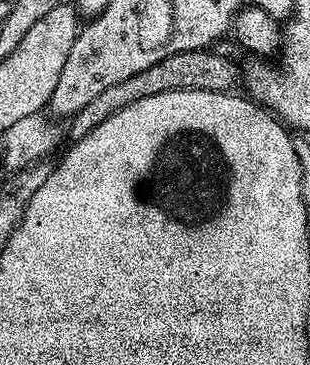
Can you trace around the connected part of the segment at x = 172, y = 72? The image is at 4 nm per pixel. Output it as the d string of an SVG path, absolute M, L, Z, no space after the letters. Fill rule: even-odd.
M197 49L196 51L177 52L176 55L162 59L153 67L148 67L145 71L108 87L107 90L95 99L92 99L87 106L83 107L78 113L69 120L68 129L69 140L79 141L92 130L104 123L104 120L111 118L116 111L123 110L124 107L132 103L139 102L151 95L162 94L168 90L212 90L214 93L231 92L235 83L240 79L240 67L224 55L214 53L212 49Z

